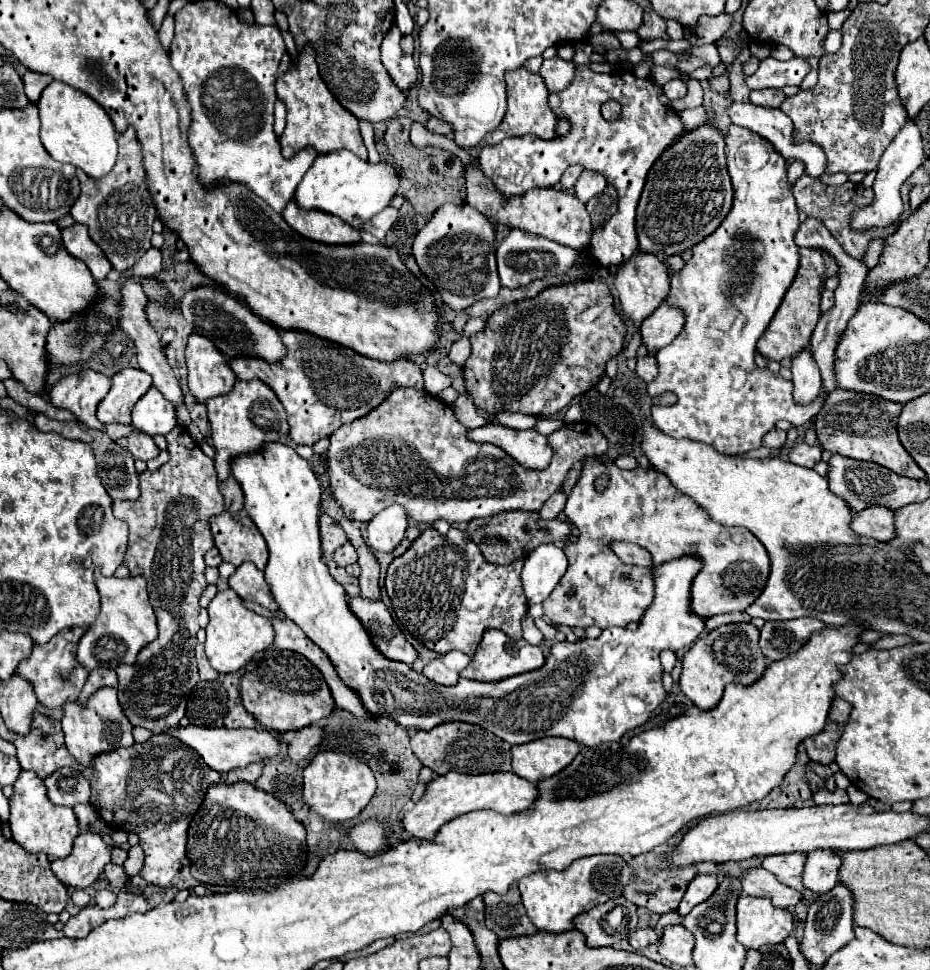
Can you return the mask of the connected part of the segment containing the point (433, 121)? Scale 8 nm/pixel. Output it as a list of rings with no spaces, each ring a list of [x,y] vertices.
[[[429,118],[427,124],[425,124],[425,128],[427,128],[429,132],[435,132],[435,134],[451,136],[451,128],[449,128],[449,124],[445,124],[445,122],[439,120],[439,118]]]

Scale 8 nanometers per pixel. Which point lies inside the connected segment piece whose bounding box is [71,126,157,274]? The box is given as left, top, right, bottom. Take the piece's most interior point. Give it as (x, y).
(120, 217)

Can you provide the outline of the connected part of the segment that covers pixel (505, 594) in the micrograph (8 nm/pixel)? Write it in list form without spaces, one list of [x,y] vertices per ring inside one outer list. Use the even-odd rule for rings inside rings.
[[[427,528],[403,556],[395,558],[389,564],[385,576],[385,588],[395,610],[395,622],[407,638],[419,640],[425,648],[435,650],[437,654],[459,650],[473,656],[481,642],[483,632],[489,628],[499,628],[513,640],[523,638],[521,620],[527,614],[529,606],[525,592],[521,588],[521,578],[519,578],[521,568],[523,568],[523,560],[515,560],[513,564],[507,566],[497,566],[487,562],[479,552],[479,548],[467,538],[465,530],[453,528],[453,542],[449,542],[449,538],[441,536],[435,528]]]

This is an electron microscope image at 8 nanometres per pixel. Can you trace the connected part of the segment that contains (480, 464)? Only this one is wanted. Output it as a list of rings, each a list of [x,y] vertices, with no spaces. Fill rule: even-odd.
[[[395,388],[391,396],[379,404],[379,408],[373,408],[367,416],[361,416],[351,424],[339,426],[331,434],[331,444],[327,450],[329,482],[337,502],[355,522],[369,522],[391,504],[403,506],[409,520],[425,524],[433,524],[439,518],[447,520],[449,524],[471,522],[473,518],[487,518],[509,510],[537,512],[551,494],[561,490],[561,484],[575,462],[583,460],[585,456],[601,456],[607,452],[605,436],[589,422],[565,424],[549,434],[547,440],[553,450],[551,464],[545,470],[523,468],[517,460],[511,460],[507,452],[499,450],[499,446],[469,440],[467,428],[437,396],[417,388]]]

